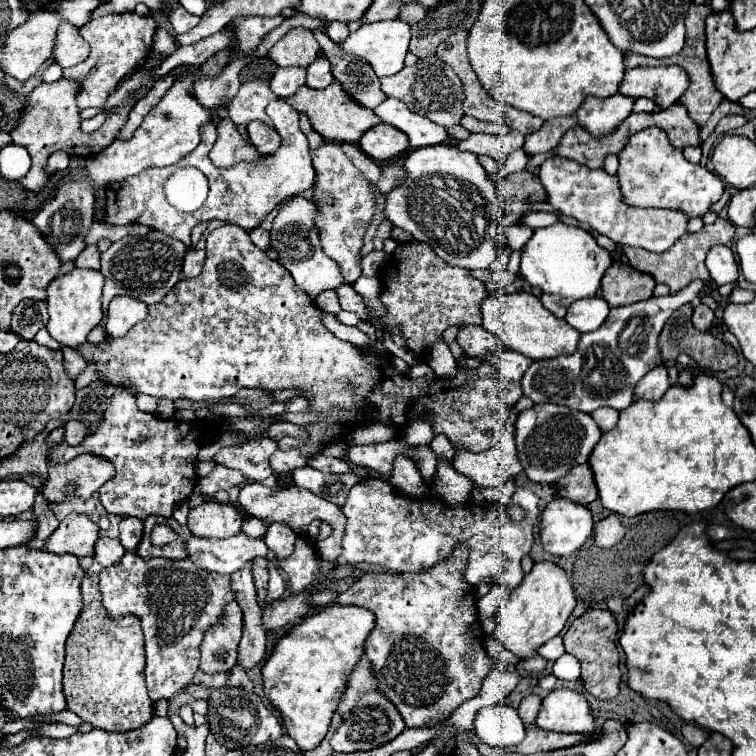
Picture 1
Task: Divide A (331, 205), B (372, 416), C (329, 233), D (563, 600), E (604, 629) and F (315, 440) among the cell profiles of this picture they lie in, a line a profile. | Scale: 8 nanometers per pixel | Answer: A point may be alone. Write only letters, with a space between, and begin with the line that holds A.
A C
B F
D
E

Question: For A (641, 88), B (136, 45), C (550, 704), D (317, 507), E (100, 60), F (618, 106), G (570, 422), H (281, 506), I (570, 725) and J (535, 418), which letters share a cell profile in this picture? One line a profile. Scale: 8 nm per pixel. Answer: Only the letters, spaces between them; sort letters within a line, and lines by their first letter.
A
B E
C I
D H
F
G J

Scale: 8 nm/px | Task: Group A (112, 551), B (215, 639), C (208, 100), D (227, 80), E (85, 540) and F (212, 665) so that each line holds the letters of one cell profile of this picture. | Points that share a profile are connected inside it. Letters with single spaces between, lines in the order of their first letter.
A
B F
C D
E

